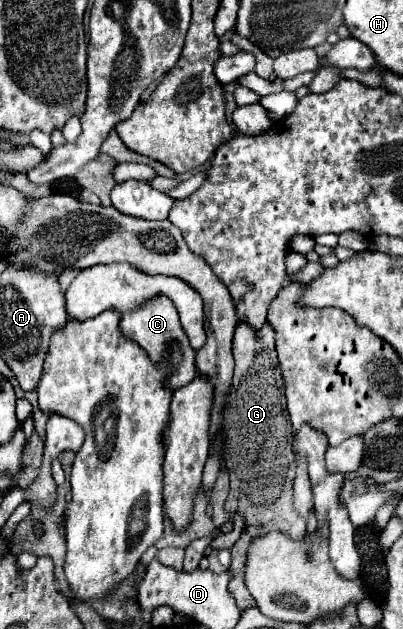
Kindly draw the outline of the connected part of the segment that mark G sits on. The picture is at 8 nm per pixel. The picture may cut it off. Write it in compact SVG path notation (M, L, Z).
M238 324L232 340L232 356L236 362L234 382L232 392L226 400L222 424L224 460L230 476L230 494L226 500L226 508L232 514L242 512L248 522L248 528L232 546L232 562L228 570L230 592L236 598L236 604L240 604L240 608L246 610L248 606L256 604L244 584L244 550L248 548L250 540L256 536L264 536L268 532L284 532L298 540L306 536L306 522L294 508L294 430L286 410L272 326L266 324L260 336L252 336L250 328Z

